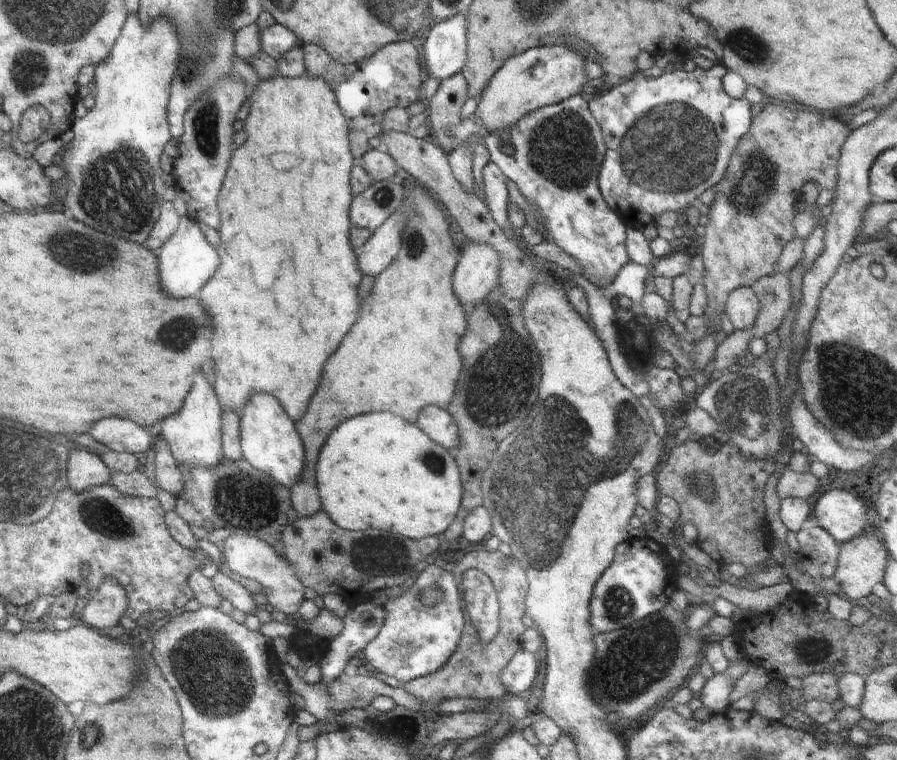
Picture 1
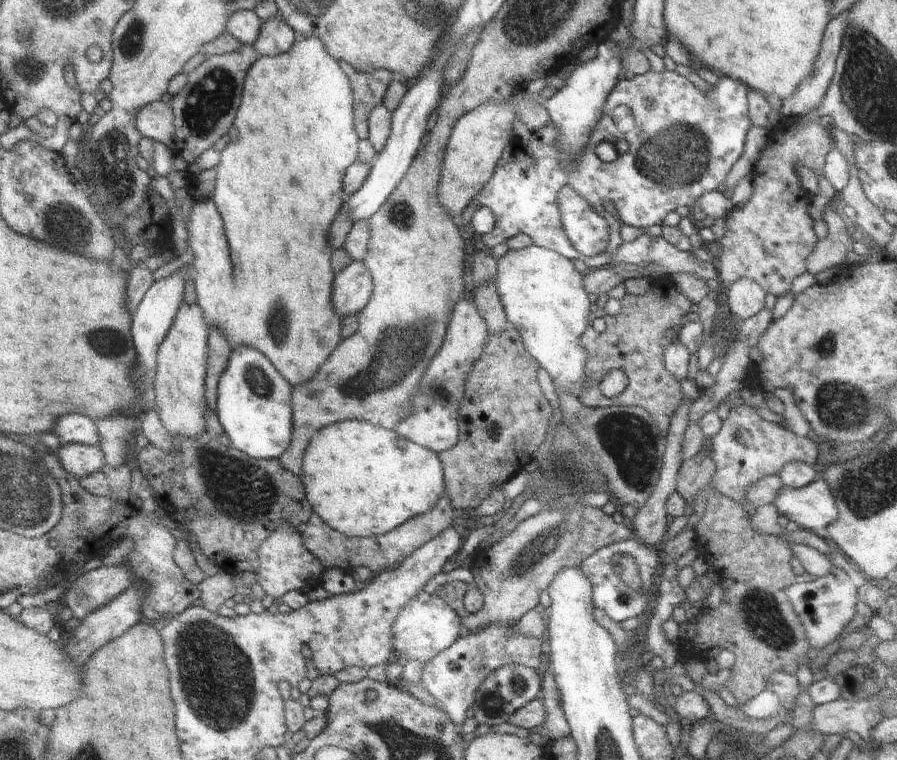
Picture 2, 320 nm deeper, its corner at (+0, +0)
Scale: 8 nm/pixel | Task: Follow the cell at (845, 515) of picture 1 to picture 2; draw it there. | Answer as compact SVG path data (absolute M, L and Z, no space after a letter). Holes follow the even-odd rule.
M821 475L804 488L788 488L782 485L773 504L778 509L777 512L786 516L789 521L819 535L824 534L826 528L836 522L840 514L830 486Z

